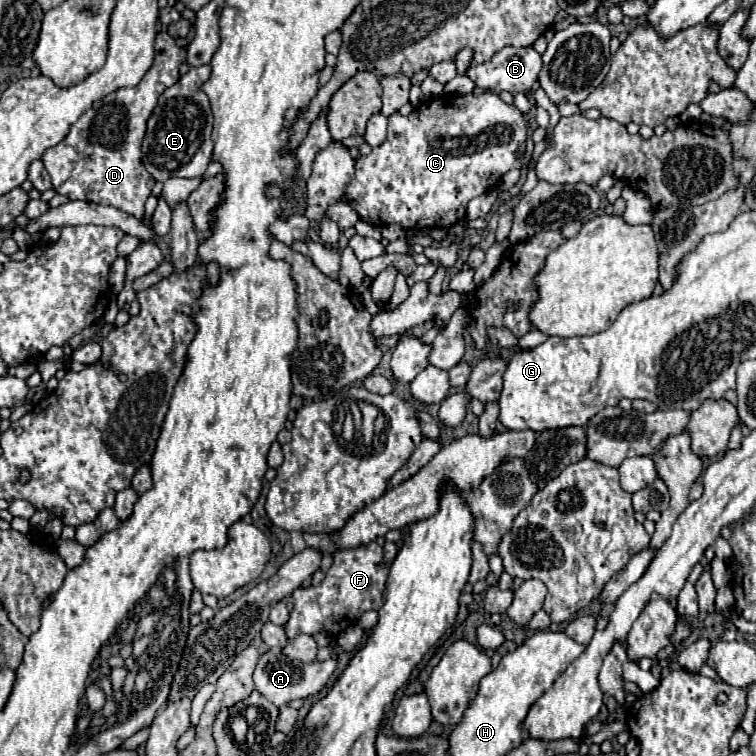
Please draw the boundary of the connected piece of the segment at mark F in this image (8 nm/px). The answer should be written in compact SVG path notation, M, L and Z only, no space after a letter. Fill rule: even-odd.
M376 541L352 549L340 549L334 555L334 563L320 585L310 585L292 593L294 609L290 613L290 621L286 623L286 637L294 639L300 633L314 635L318 629L334 635L342 633L344 629L354 625L364 611L382 607L386 577L388 565L384 563L382 547Z

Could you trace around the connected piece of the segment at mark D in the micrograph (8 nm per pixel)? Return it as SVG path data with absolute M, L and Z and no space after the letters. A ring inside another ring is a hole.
M168 33L156 37L156 57L148 73L134 87L122 87L92 105L70 127L70 133L56 147L44 151L42 161L58 193L70 199L92 201L98 205L118 207L136 219L144 219L144 203L150 197L154 179L142 165L142 139L146 121L152 115L158 97L178 81L178 67L186 61L186 49L178 47Z

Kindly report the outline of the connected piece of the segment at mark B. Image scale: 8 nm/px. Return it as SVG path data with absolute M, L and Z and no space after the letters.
M506 45L498 53L492 55L492 59L470 65L466 69L466 77L470 77L476 87L486 89L488 93L502 93L510 91L516 93L528 93L532 85L538 79L538 73L542 69L542 59L534 51L534 47L512 47Z

